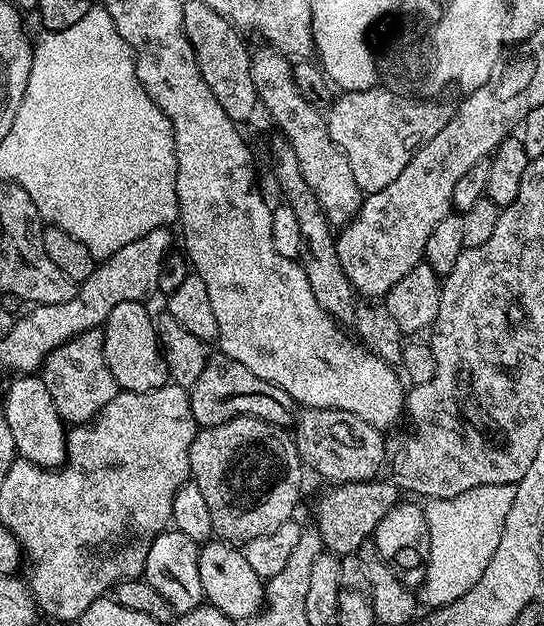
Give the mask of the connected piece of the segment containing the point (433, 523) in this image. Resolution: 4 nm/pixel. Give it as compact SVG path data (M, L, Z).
M508 484L477 486L458 496L433 499L425 507L431 544L420 583L423 607L452 604L480 580L484 568L488 568L488 560L492 560L492 552L496 552L496 544L500 544L500 532L504 532L504 520L508 520L513 495L514 486Z

